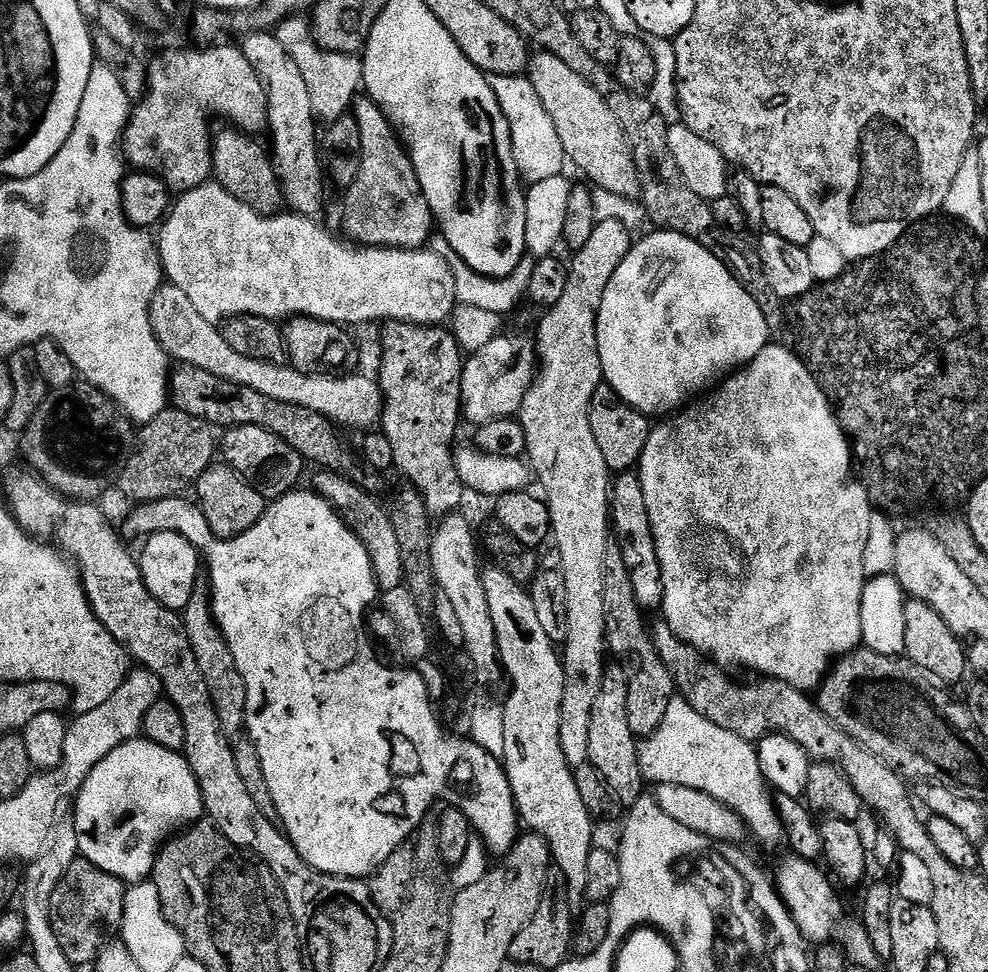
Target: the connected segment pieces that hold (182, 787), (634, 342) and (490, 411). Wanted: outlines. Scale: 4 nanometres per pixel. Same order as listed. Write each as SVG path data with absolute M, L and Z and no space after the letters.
M143 738L106 754L85 778L75 804L81 857L128 886L147 881L165 841L205 815L200 787L183 755Z
M656 230L653 233L653 236L648 236L645 240L637 239L633 243L631 250L626 254L626 258L622 258L618 270L614 270L614 278L610 278L610 282L602 294L600 308L596 311L596 350L600 359L600 369L604 371L603 383L609 384L621 400L624 400L632 408L643 412L645 416L664 418L675 413L681 406L687 405L697 394L703 393L705 391L703 388L711 380L717 379L716 381L719 381L749 364L763 348L769 347L770 329L764 317L764 311L754 296L752 300L751 294L748 293L751 291L746 290L745 285L733 277L717 256L710 254L698 242L694 242L677 232Z
M497 334L492 341L487 342L486 346L477 352L471 353L463 361L460 370L460 406L462 416L465 421L469 420L472 426L489 424L495 420L507 420L515 417L519 413L522 398L530 390L532 381L536 378L538 371L538 357L536 354L535 343L524 336L503 336Z

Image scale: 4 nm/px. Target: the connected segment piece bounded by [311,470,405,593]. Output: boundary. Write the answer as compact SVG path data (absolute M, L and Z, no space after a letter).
M327 470L317 471L311 487L317 495L321 496L338 509L354 525L355 531L361 534L368 552L372 558L373 575L381 593L389 592L401 587L404 579L404 555L400 549L398 537L394 535L394 526L390 526L390 518L383 503L376 501L377 497L361 488L359 484L349 480L346 476L340 476L337 472Z

